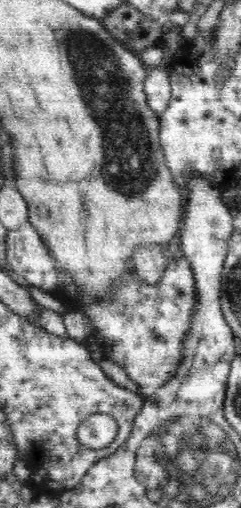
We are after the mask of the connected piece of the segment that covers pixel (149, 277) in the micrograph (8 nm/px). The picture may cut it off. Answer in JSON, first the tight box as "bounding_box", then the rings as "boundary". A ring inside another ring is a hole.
{"bounding_box":[132,243,168,285],"boundary":[[[155,243],[137,247],[132,254],[135,273],[139,279],[150,285],[154,285],[160,279],[168,261],[160,245]]]}

